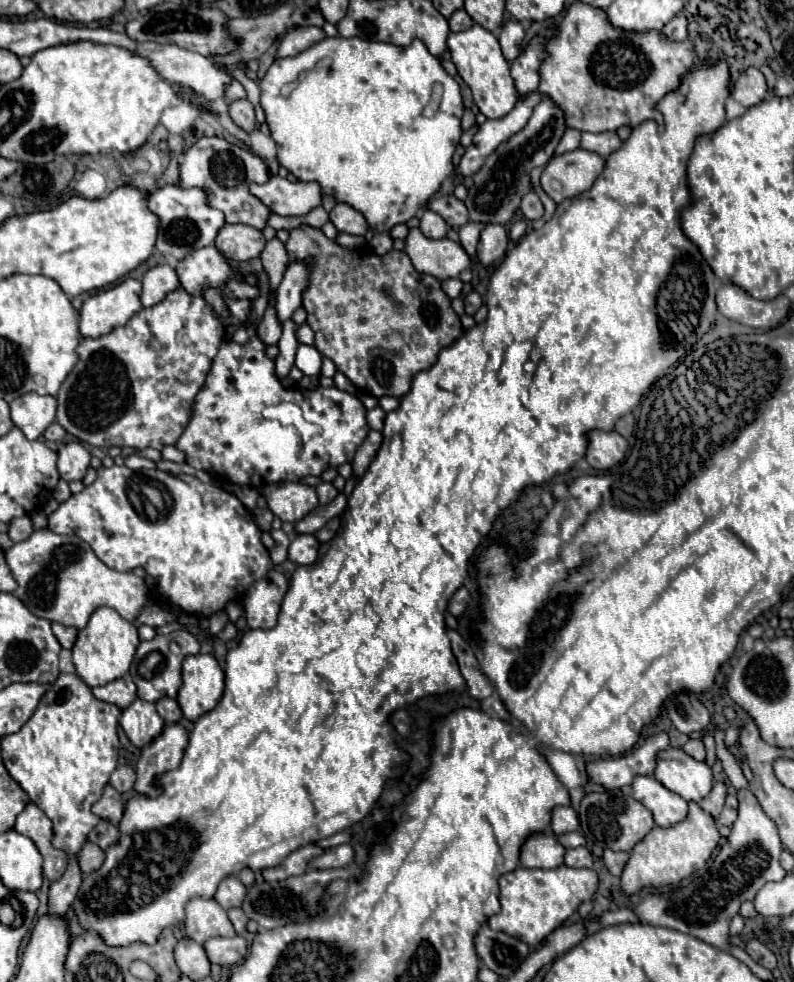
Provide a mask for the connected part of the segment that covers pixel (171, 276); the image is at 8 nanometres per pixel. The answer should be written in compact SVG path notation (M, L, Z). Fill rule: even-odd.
M158 264L154 268L150 268L144 278L142 278L142 306L154 306L158 304L160 300L164 300L166 292L174 290L180 286L180 280L178 280L178 274L172 266L168 264Z

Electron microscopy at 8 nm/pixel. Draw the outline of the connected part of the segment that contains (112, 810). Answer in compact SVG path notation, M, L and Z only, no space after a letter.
M108 784L108 786L104 788L102 798L92 806L92 812L94 812L98 818L108 820L110 824L118 826L118 824L120 824L120 818L122 818L122 814L124 814L122 796L120 796L116 790L112 790L112 786Z

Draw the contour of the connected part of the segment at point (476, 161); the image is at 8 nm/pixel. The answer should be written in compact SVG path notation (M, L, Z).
M532 92L528 98L518 100L514 110L510 114L506 114L504 118L486 120L474 134L474 140L466 148L466 154L462 156L456 172L460 176L472 176L482 166L484 158L492 150L496 150L496 146L500 146L500 142L504 142L504 138L510 138L512 134L516 134L518 130L522 130L526 126L528 118L532 116L532 108L540 100L542 100L542 96L538 92Z

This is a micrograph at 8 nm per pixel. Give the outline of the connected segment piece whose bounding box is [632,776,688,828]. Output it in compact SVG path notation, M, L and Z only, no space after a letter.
M636 776L632 784L632 796L652 812L654 822L660 828L670 828L682 822L688 814L686 800L664 788L652 776Z

